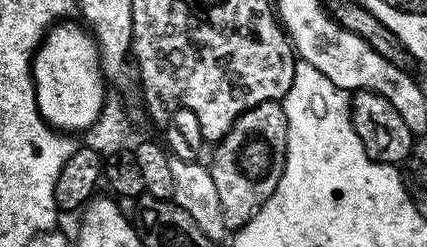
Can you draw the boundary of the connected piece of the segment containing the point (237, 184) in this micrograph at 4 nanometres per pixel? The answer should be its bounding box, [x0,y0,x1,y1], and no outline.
[210,101,288,231]

